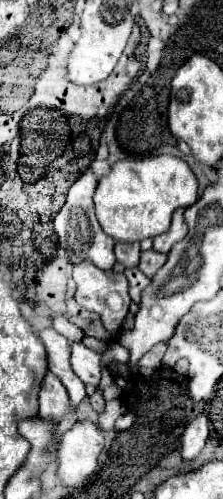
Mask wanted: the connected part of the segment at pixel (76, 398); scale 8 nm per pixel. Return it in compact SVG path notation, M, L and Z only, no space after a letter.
M47 328L41 332L41 340L47 348L47 360L49 360L49 370L59 376L59 380L65 384L71 402L77 406L81 400L87 396L85 394L85 384L79 380L79 376L73 372L69 356L71 356L71 342L57 334L55 330Z

